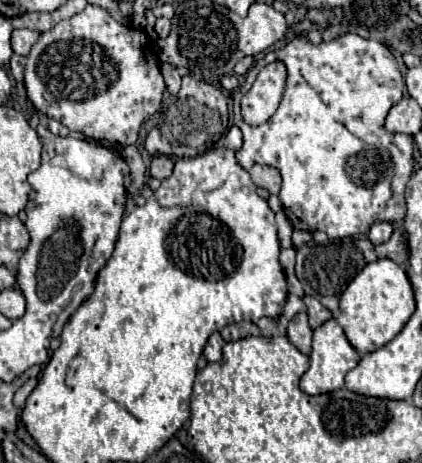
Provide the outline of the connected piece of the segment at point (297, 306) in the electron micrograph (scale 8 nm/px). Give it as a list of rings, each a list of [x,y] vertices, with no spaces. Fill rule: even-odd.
[[[289,294],[284,305],[284,316],[287,319],[292,319],[297,313],[305,311],[306,307],[301,298]]]

